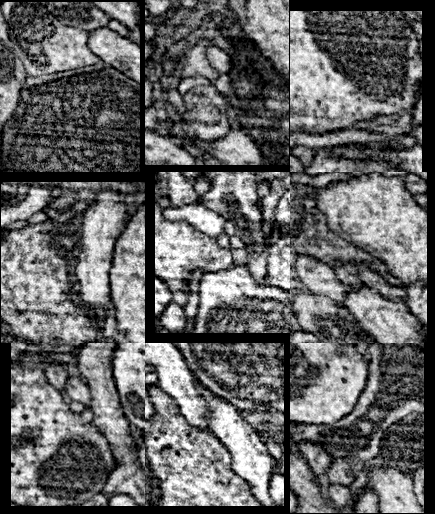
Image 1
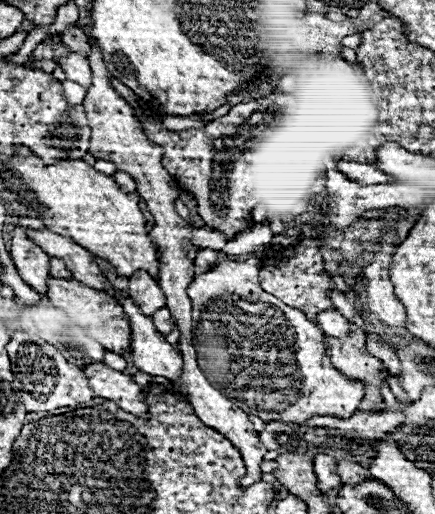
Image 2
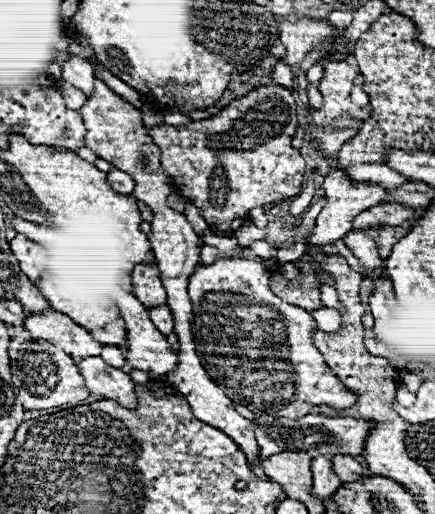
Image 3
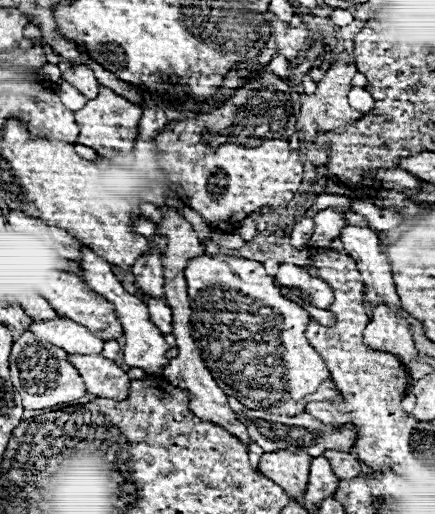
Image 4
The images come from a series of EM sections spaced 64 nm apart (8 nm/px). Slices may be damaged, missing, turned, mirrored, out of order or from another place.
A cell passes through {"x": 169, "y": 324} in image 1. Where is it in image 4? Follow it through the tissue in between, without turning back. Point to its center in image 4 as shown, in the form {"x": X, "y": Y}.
{"x": 159, "y": 313}

